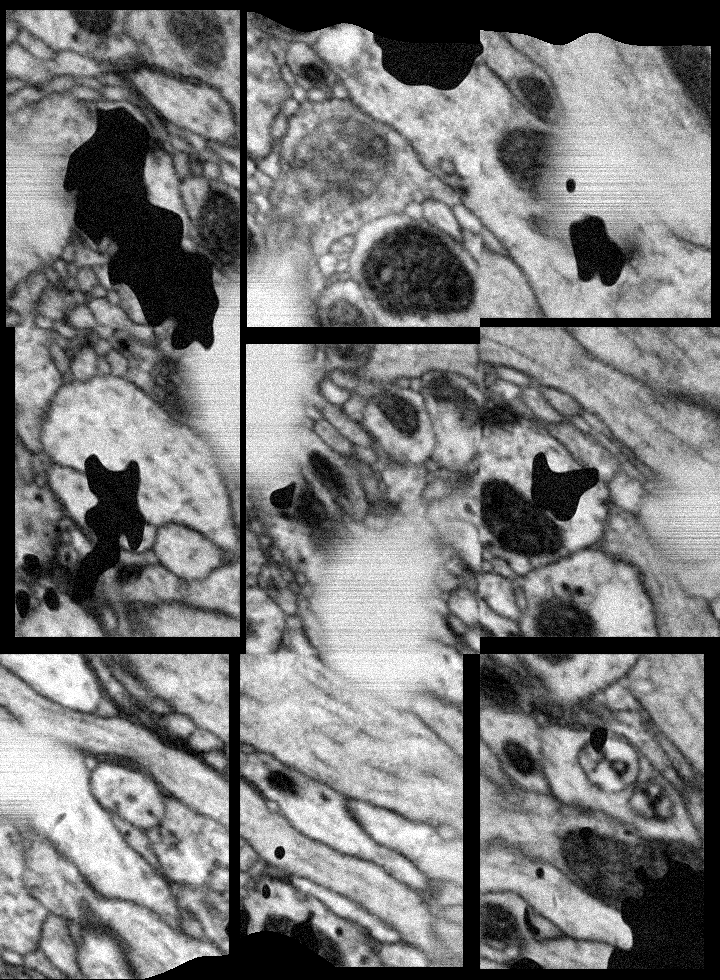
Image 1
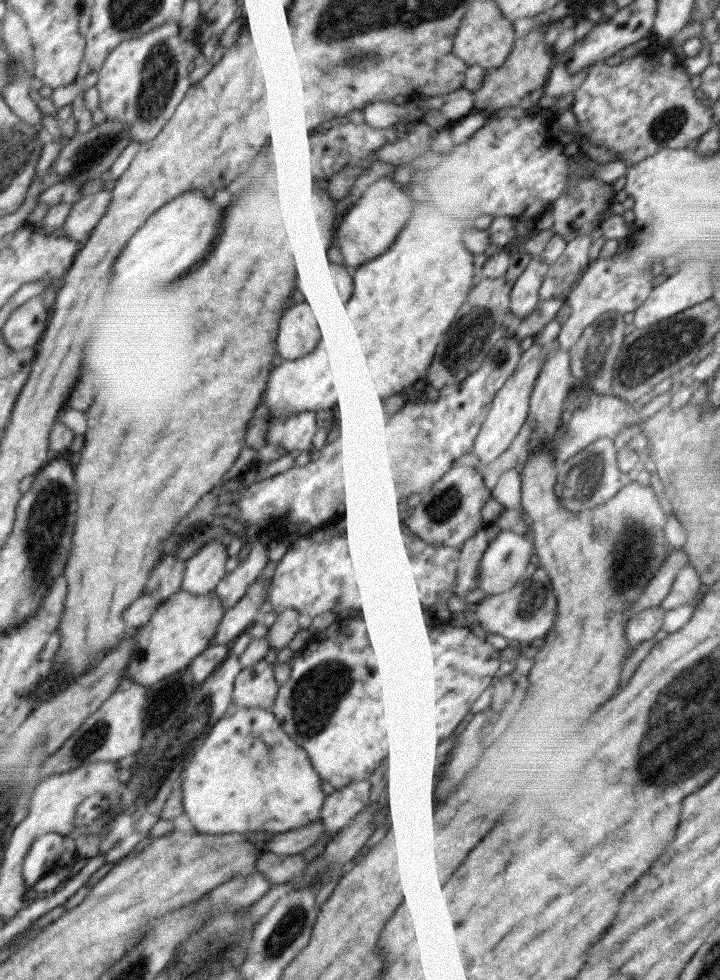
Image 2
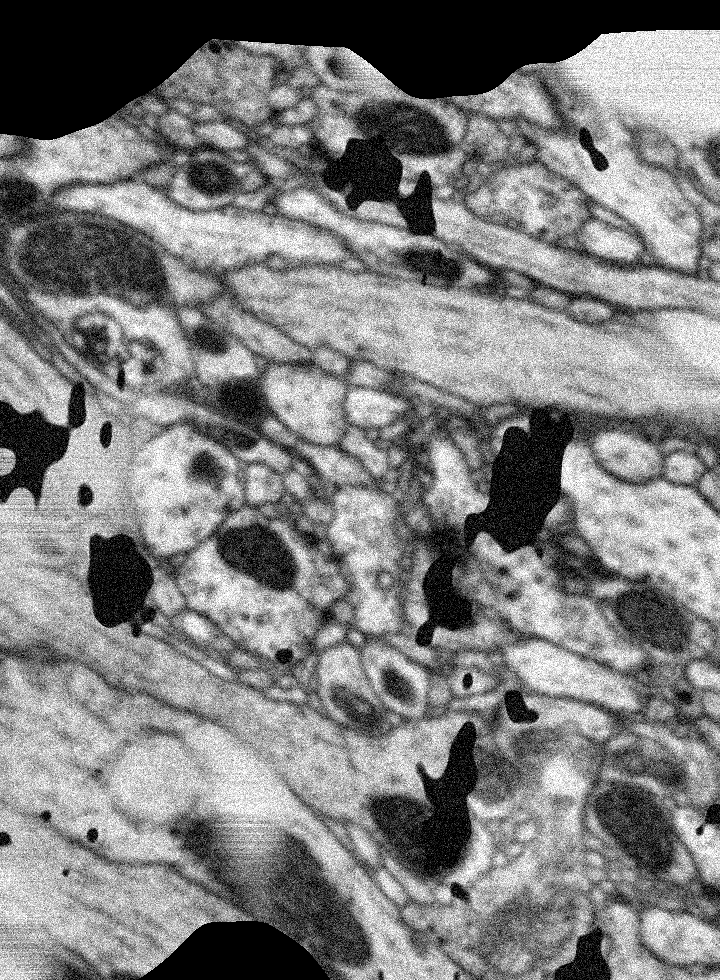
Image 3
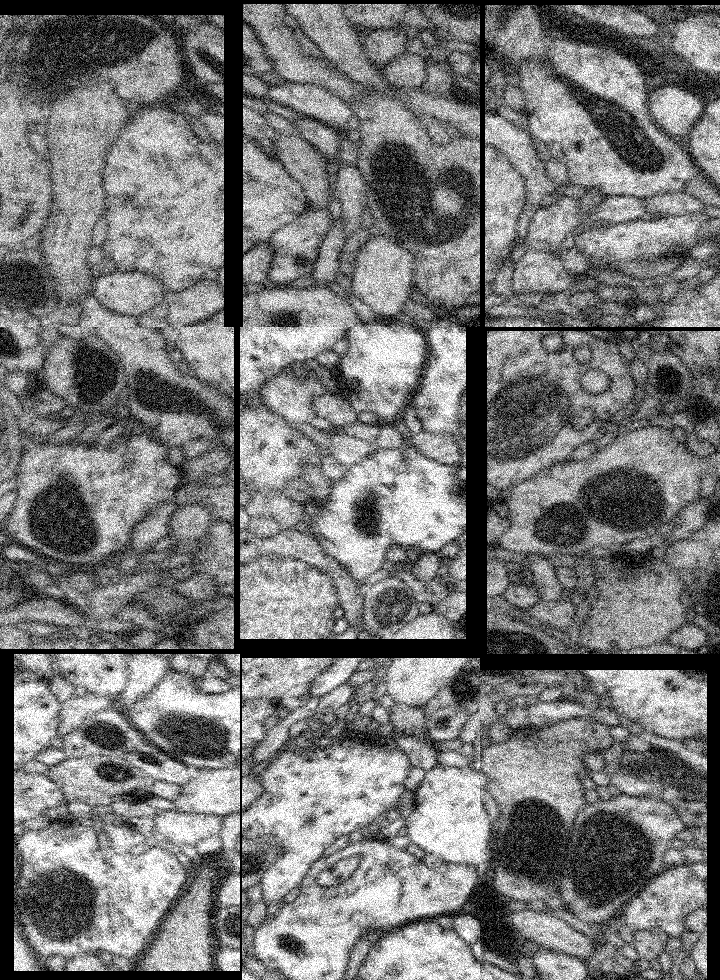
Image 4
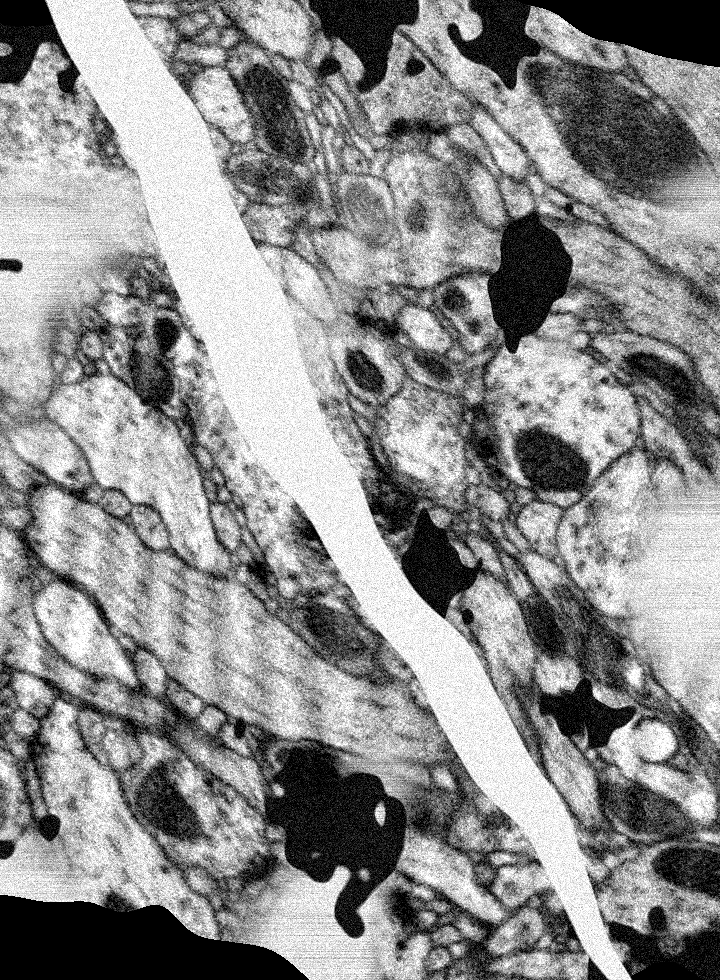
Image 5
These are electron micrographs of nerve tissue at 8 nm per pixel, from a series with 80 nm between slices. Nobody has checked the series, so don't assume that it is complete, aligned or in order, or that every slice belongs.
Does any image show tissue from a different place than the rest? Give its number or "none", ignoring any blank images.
4

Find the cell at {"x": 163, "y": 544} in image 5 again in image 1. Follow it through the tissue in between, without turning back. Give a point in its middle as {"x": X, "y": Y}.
{"x": 186, "y": 552}

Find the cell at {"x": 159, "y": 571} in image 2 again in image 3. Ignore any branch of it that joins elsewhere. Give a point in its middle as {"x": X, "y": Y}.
{"x": 360, "y": 375}

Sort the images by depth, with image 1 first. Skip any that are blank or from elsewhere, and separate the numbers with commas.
1, 3, 2, 5

